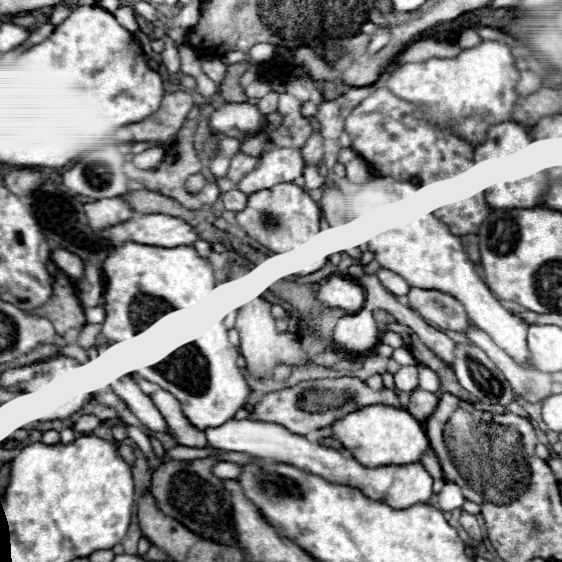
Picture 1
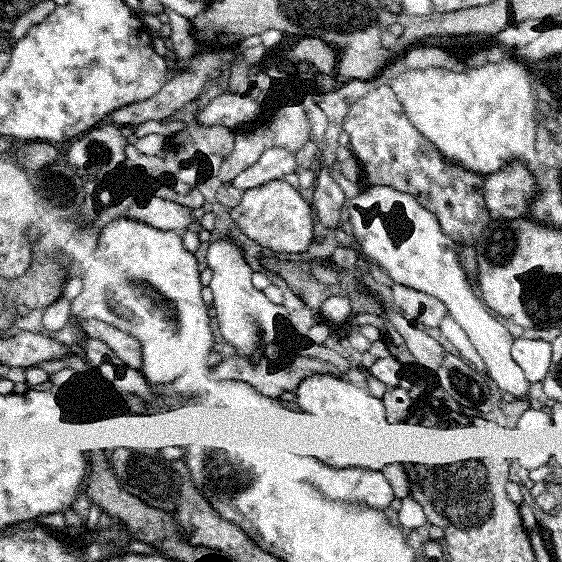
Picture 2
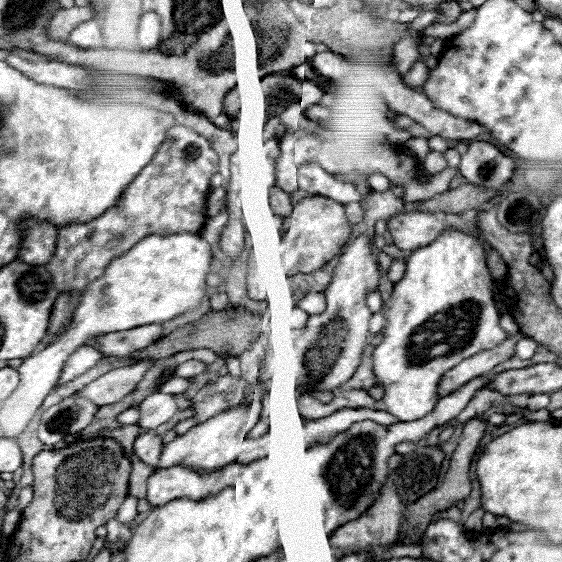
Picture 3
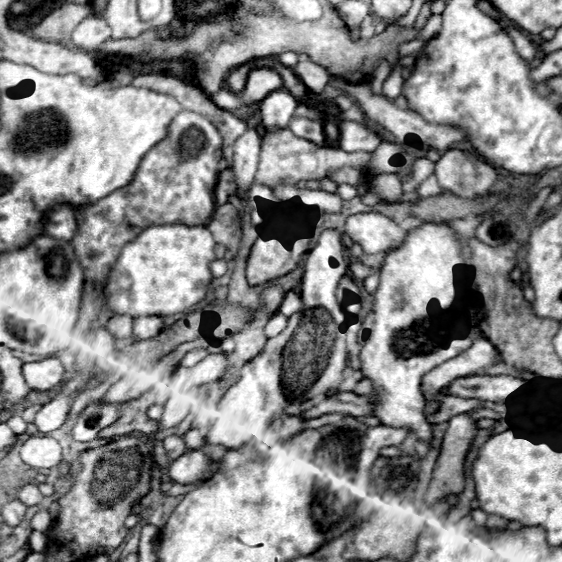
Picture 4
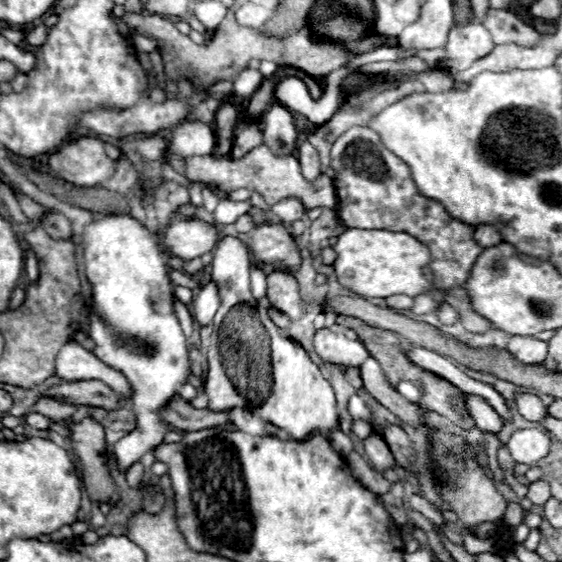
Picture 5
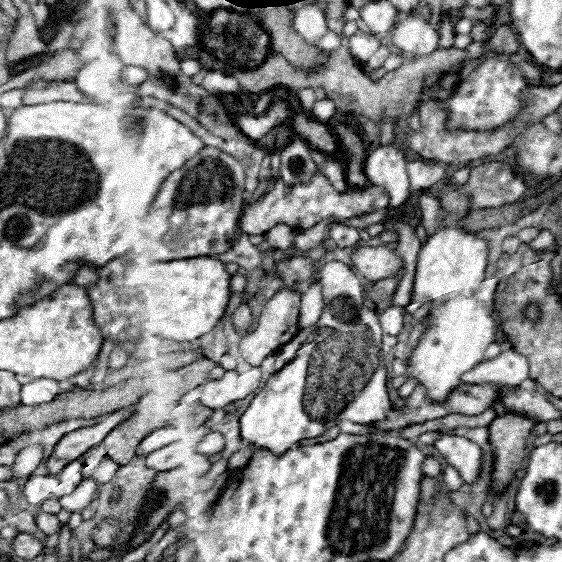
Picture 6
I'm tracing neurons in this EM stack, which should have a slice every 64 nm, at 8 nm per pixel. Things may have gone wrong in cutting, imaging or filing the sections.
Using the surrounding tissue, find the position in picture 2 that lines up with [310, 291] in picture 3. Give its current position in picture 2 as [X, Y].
[269, 267]

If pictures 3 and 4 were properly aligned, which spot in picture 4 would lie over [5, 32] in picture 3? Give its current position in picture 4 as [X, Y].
[10, 27]

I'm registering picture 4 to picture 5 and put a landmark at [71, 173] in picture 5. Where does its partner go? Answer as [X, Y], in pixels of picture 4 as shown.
[482, 181]

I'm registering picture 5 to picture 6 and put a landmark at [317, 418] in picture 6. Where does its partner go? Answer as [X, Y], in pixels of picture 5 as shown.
[263, 404]

